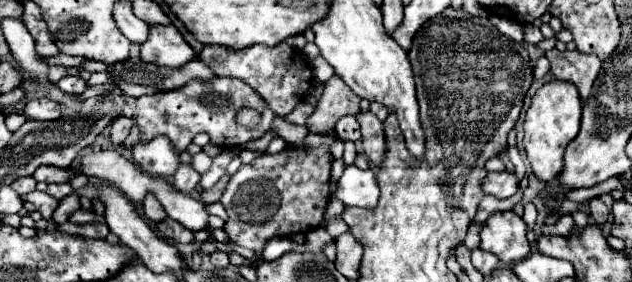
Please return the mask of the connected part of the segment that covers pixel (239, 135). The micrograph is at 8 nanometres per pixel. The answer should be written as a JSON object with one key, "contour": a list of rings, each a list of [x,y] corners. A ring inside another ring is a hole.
{"contour":[[[217,77],[217,81],[191,81],[189,85],[185,85],[185,89],[175,89],[171,93],[165,91],[149,97],[139,97],[135,123],[141,131],[141,137],[155,137],[157,133],[165,133],[183,153],[197,133],[207,133],[211,137],[211,143],[219,147],[243,147],[249,141],[261,139],[265,131],[271,129],[275,117],[277,115],[269,109],[265,99],[257,91],[249,89],[249,85],[245,85],[243,81]],[[241,107],[253,107],[261,111],[259,129],[251,131],[235,123],[235,113]]]}

